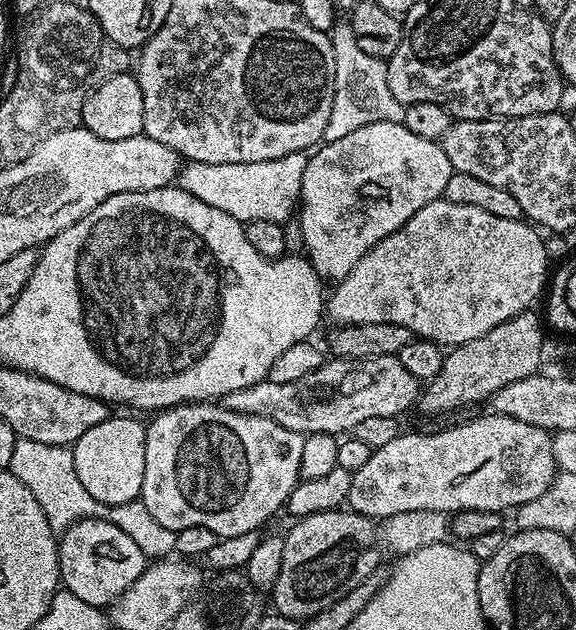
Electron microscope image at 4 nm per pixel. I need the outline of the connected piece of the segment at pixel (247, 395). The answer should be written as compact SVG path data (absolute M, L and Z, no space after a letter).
M384 355L370 359L339 359L336 357L322 362L315 373L307 373L307 377L299 377L299 381L287 381L287 385L264 382L251 385L247 389L235 389L223 396L223 406L235 413L248 415L262 415L279 425L283 429L291 429L300 435L314 435L327 433L328 435L344 436L352 432L359 421L367 417L401 417L409 406L416 404L419 399L419 380L411 377L403 365L399 365L397 356Z

